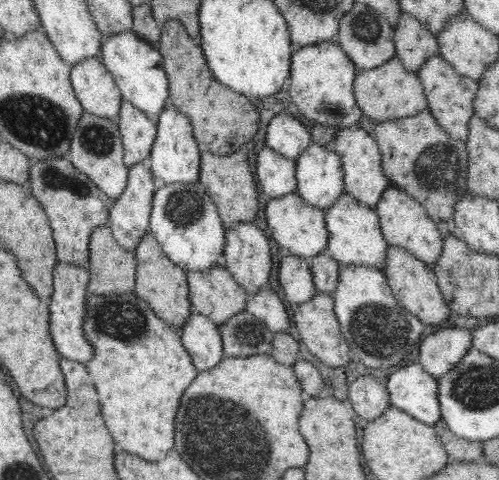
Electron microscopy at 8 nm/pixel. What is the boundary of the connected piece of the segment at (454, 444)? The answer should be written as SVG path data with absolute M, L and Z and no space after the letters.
M442 419L434 424L435 431L438 433L448 458L450 461L473 462L482 459L482 443L478 441L465 441L455 435Z

